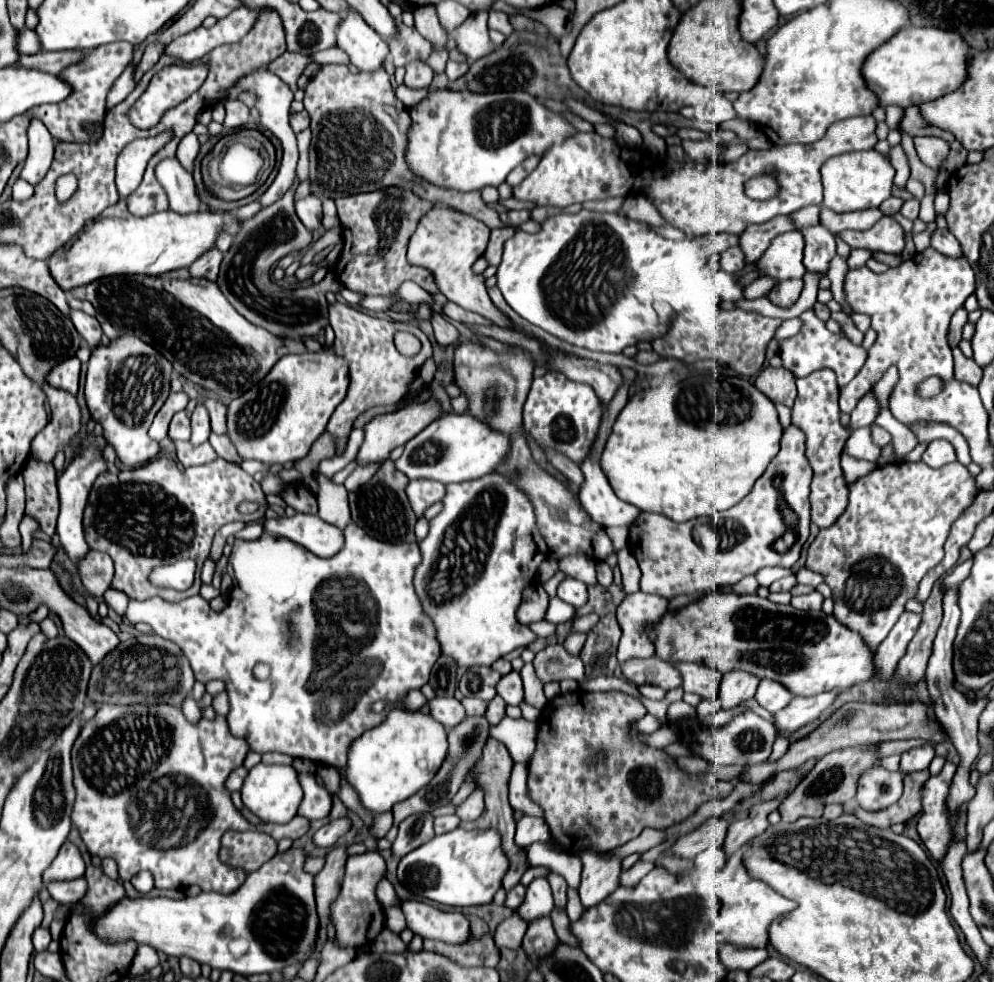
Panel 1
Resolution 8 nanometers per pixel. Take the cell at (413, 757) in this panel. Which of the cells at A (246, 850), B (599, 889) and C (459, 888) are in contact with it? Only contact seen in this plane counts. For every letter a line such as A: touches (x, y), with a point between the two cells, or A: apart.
A: apart
B: apart
C: apart

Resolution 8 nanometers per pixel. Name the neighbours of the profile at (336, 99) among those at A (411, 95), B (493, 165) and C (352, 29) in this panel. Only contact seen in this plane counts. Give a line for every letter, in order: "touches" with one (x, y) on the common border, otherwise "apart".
A: touches (400, 100)
B: touches (421, 177)
C: touches (371, 70)

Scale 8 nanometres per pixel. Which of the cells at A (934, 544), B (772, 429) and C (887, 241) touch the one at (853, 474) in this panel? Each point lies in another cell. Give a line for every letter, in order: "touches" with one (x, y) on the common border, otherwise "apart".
A: touches (863, 476)
B: apart
C: apart

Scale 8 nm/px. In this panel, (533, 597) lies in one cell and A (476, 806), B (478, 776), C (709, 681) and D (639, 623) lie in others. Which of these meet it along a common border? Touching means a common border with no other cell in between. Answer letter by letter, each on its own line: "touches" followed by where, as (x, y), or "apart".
A: apart
B: apart
C: apart
D: apart

